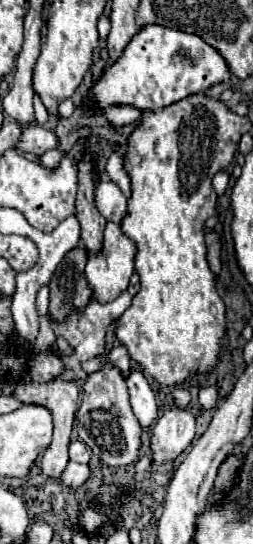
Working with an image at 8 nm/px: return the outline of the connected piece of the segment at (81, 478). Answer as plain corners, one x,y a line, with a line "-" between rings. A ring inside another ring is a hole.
68,463
66,471
62,473
62,485
68,487
80,487
82,483
86,483
90,477
90,469
88,465
80,465
80,463

